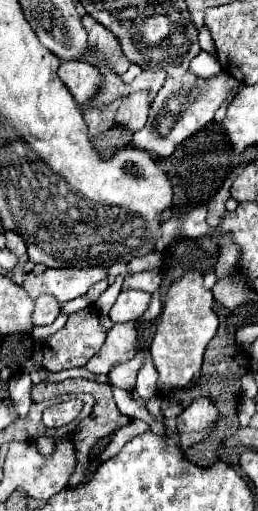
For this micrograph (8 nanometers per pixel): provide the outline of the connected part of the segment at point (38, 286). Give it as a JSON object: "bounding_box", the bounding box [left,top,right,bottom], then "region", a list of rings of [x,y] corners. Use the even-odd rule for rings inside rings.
{"bounding_box":[23,267,107,303],"region":[[[87,267],[87,269],[47,269],[41,275],[27,273],[23,281],[23,289],[31,299],[37,299],[43,293],[53,295],[59,303],[67,303],[75,297],[87,293],[91,285],[107,277],[107,269],[103,267]]]}

